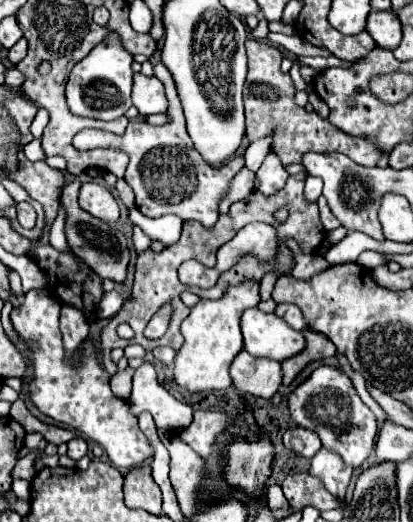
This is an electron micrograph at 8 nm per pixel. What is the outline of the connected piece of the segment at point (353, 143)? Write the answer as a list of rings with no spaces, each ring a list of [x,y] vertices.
[[[248,39],[246,41],[246,55],[248,55],[248,75],[244,83],[244,113],[246,113],[246,135],[250,141],[256,141],[260,137],[270,135],[272,131],[272,151],[278,153],[280,161],[284,165],[290,163],[302,163],[302,155],[308,151],[316,153],[330,153],[340,151],[348,155],[354,163],[364,167],[376,167],[382,151],[374,147],[370,141],[346,135],[344,131],[332,127],[330,121],[320,119],[314,111],[306,113],[304,107],[298,107],[294,103],[294,83],[288,73],[280,71],[282,63],[282,51],[274,45],[268,45],[264,41]]]

